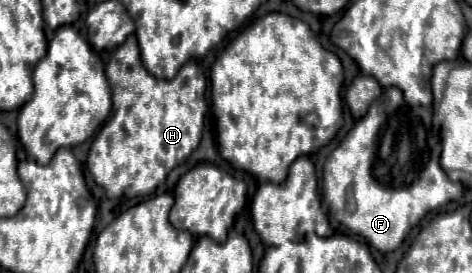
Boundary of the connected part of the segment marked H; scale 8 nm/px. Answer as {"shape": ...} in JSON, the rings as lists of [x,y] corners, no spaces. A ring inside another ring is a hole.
{"shape":[[[129,35],[113,53],[105,75],[113,91],[113,115],[89,149],[87,167],[109,199],[151,195],[169,171],[183,163],[201,141],[207,111],[205,75],[195,61],[189,61],[173,79],[155,79],[141,63],[135,35]]]}

